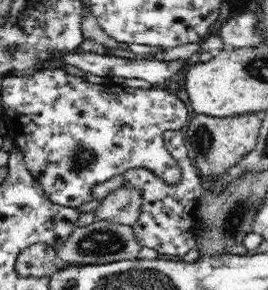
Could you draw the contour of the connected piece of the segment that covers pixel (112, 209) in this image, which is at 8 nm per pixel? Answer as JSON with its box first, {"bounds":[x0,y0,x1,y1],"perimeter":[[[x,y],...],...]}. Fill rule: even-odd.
{"bounds":[94,187,142,225],"perimeter":[[[121,187],[102,200],[102,204],[94,211],[95,220],[133,225],[140,216],[142,204],[140,190]]]}

